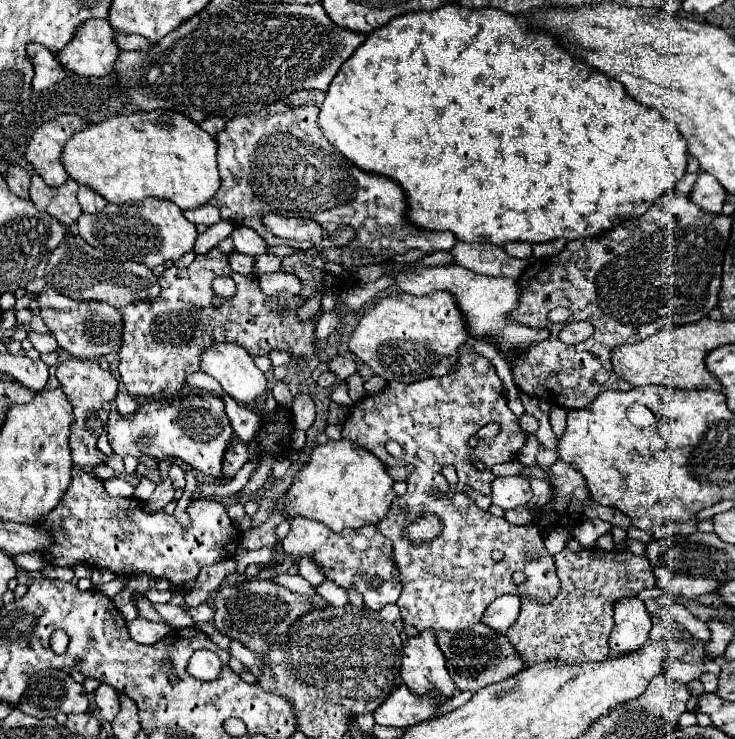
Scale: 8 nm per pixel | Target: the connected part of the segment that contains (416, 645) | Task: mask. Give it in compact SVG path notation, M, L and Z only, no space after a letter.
M425 630L417 638L409 638L401 658L401 678L413 694L433 694L451 698L455 682L451 680L443 652L435 644L435 634Z

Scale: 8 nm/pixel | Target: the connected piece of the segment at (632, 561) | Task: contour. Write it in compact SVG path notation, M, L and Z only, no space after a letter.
M563 548L555 554L555 566L561 580L561 592L549 604L537 604L529 598L521 600L519 618L507 632L513 650L525 660L525 666L551 660L563 664L605 660L609 654L607 636L613 630L615 602L637 596L641 590L655 586L648 558L631 552L607 552L601 548L587 548L581 552Z

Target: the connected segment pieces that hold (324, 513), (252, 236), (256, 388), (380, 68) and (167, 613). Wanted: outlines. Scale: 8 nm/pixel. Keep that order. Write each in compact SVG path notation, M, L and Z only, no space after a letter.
M329 440L327 444L317 446L311 452L309 464L297 472L287 498L285 508L289 520L295 516L305 516L309 520L323 522L333 532L341 532L345 528L357 530L367 524L381 522L393 500L397 498L393 490L395 480L387 474L387 466L377 460L367 448L351 442L351 440Z
M237 226L231 236L233 240L233 250L241 252L241 254L249 254L249 256L257 256L257 254L265 254L267 252L267 242L255 234L255 230L247 228L247 226Z
M221 342L221 344L213 344L205 348L201 354L201 370L213 376L221 384L225 394L229 394L233 400L245 406L255 404L267 386L265 374L253 364L253 358L245 352L245 348L241 348L239 344L231 344L231 342Z
M449 4L435 12L413 12L409 16L399 16L397 20L385 24L385 28L371 32L355 54L341 66L321 104L317 124L323 136L357 168L391 178L403 188L407 202L405 218L415 228L431 232L449 230L461 242L489 242L493 246L505 246L507 242L541 244L557 238L577 240L601 234L613 228L613 224L621 224L621 220L645 214L665 190L673 188L685 176L687 144L681 134L659 116L659 112L645 108L627 96L623 84L609 80L595 68L569 58L569 54L555 42L557 40L551 34L531 32L529 18L521 14L511 16L493 8L469 12L467 8Z
M155 604L155 610L163 618L163 622L167 622L171 628L191 628L193 626L191 614L185 608L181 608L181 606Z

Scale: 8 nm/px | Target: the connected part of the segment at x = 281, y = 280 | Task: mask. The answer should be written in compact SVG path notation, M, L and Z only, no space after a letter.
M271 272L271 274L263 274L259 276L259 288L265 296L277 296L277 294L287 294L287 296L295 296L297 292L301 292L301 284L295 276L289 276L287 272Z

